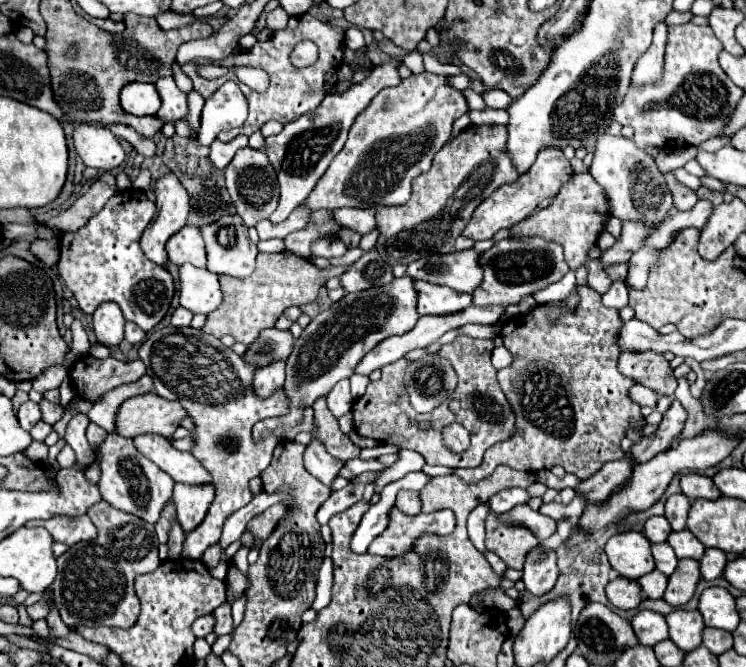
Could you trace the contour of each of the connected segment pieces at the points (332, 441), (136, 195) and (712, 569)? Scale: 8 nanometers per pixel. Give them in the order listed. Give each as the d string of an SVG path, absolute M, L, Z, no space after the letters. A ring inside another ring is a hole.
M320 397L314 403L314 417L318 423L318 439L326 445L328 453L340 461L348 461L358 457L360 447L356 447L348 435L344 435L338 427L336 417L330 413L330 409L326 407L326 399Z
M126 189L118 191L110 197L110 201L104 205L100 213L96 213L82 229L78 231L64 231L60 233L60 261L58 261L58 273L64 279L66 287L74 293L80 309L84 313L94 313L94 309L104 301L114 301L120 305L124 319L134 321L142 331L150 331L168 311L170 301L174 297L174 281L172 275L146 259L146 255L140 249L140 235L146 229L146 225L152 221L156 213L156 205L146 197L144 191L138 189Z
M706 549L702 559L700 559L700 571L702 571L702 577L706 581L710 579L716 579L722 575L724 567L726 567L728 559L726 559L726 553L722 549Z

